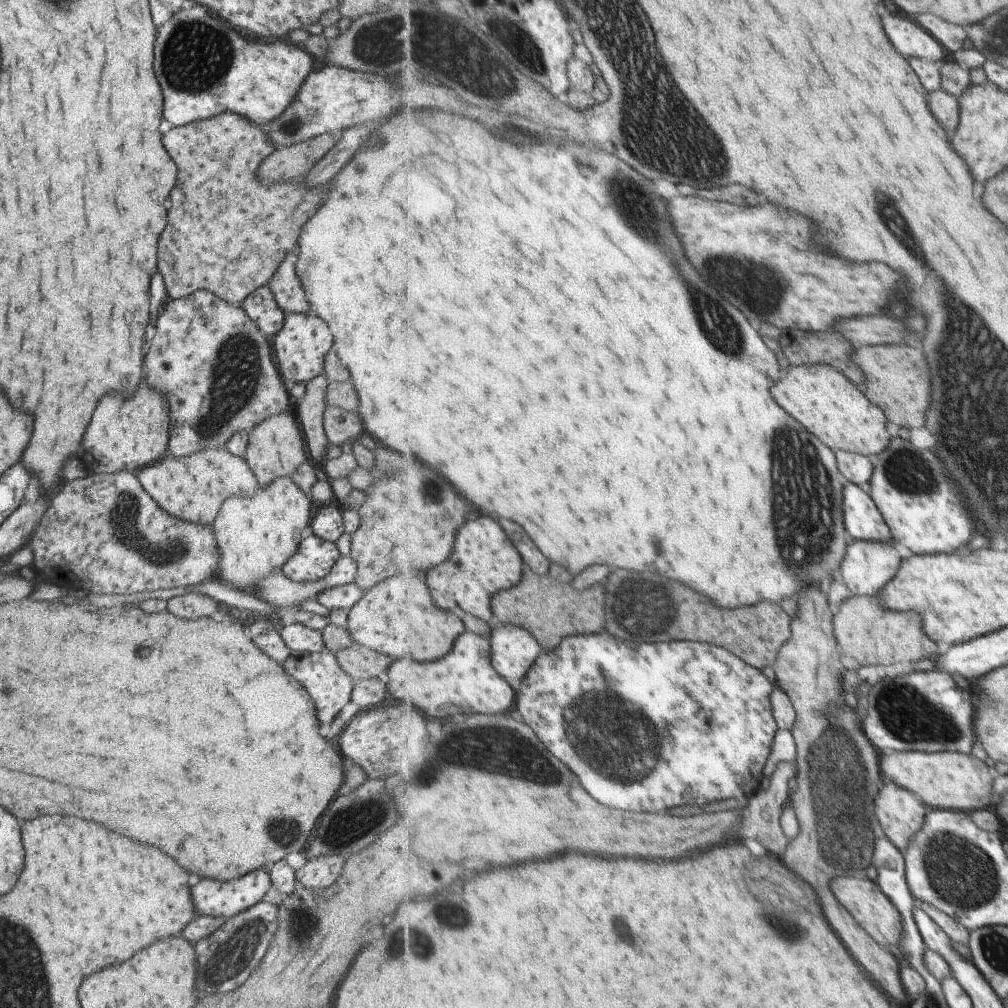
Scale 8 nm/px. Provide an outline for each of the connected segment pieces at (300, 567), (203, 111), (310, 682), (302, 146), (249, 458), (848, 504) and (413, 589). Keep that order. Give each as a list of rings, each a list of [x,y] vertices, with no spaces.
[[[306,533],[295,554],[284,562],[280,572],[296,583],[318,581],[331,570],[338,555],[337,547],[332,542]]]
[[[187,3],[183,8],[174,12],[165,21],[163,26],[159,26],[159,28],[157,28],[157,38],[155,38],[155,48],[153,48],[153,72],[155,72],[155,78],[157,78],[157,82],[159,82],[159,86],[161,86],[161,92],[163,92],[163,118],[165,118],[169,124],[173,124],[173,126],[181,126],[181,124],[187,124],[187,122],[193,122],[193,120],[211,118],[219,113],[227,112],[227,110],[243,117],[245,120],[248,120],[248,122],[255,122],[255,124],[261,126],[263,123],[274,119],[277,115],[281,115],[282,110],[286,109],[286,106],[297,97],[298,88],[301,87],[302,82],[311,72],[311,64],[313,64],[311,58],[301,46],[287,44],[287,42],[279,42],[279,40],[273,39],[270,43],[267,43],[263,42],[263,40],[259,40],[259,38],[247,37],[237,32],[231,25],[226,24],[226,22],[217,15],[210,13],[199,3]]]
[[[327,650],[306,655],[289,655],[283,663],[283,668],[289,676],[293,676],[299,684],[302,684],[303,688],[309,693],[313,704],[315,704],[317,720],[321,724],[329,724],[341,708],[350,701],[355,681],[338,665],[333,653]]]
[[[324,134],[309,140],[277,147],[255,169],[261,182],[294,182],[304,171],[312,167],[333,146],[333,138]]]
[[[293,412],[279,413],[257,423],[255,428],[247,434],[244,460],[255,475],[259,488],[264,489],[270,481],[277,477],[289,477],[295,469],[305,461],[303,442],[299,425]]]
[[[847,482],[843,489],[843,518],[853,539],[890,541],[892,534],[873,497],[858,484]]]
[[[415,574],[395,575],[363,591],[359,600],[346,614],[345,628],[349,634],[348,642],[359,643],[363,645],[363,648],[370,648],[379,654],[387,655],[392,661],[427,662],[427,660],[445,658],[453,650],[455,640],[465,632],[465,624],[457,614],[435,606],[427,582],[419,580],[419,578],[421,578],[421,574],[417,574],[417,578],[415,578]]]

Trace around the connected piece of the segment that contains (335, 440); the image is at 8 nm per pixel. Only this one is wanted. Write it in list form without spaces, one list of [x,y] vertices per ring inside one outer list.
[[[325,406],[322,412],[322,427],[329,445],[341,446],[359,436],[362,424],[358,413],[339,407]]]

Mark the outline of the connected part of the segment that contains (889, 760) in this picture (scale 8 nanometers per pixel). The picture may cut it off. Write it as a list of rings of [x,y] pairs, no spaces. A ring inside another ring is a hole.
[[[892,751],[879,755],[879,768],[886,779],[896,782],[901,788],[914,792],[929,809],[951,809],[954,811],[971,812],[989,809],[993,804],[993,779],[995,773],[983,760],[974,755],[959,751],[941,751],[928,753],[925,751]]]

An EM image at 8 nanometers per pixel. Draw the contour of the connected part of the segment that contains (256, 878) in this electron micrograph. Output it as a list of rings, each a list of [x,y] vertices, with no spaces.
[[[263,868],[231,882],[201,880],[191,888],[191,896],[199,916],[228,919],[261,901],[269,886],[268,871]]]

